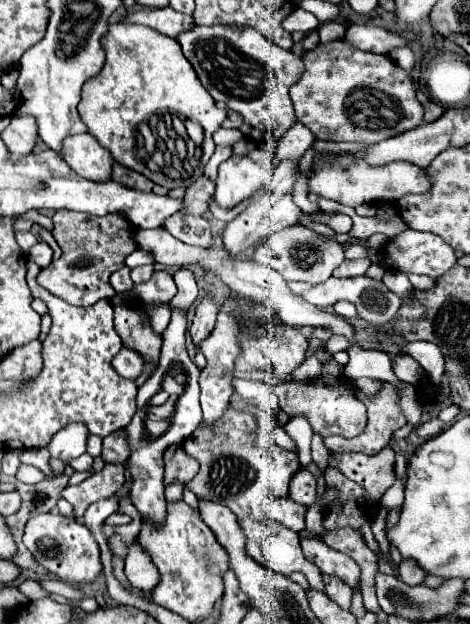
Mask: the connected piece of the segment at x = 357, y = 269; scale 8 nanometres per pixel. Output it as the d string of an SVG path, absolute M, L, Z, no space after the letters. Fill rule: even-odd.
M368 257L362 259L346 259L340 267L334 269L334 277L354 277L354 275L362 275L368 271L368 267L372 265L372 261Z

